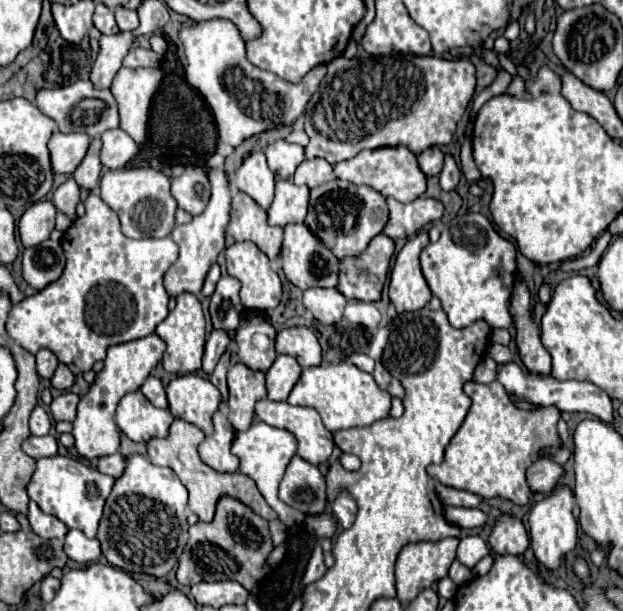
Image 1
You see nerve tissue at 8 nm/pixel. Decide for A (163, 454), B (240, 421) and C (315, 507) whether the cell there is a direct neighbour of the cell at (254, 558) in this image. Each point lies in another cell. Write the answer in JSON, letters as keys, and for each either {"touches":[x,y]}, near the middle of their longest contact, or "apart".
{"A":{"touches":[241,503]},"B":"apart","C":"apart"}

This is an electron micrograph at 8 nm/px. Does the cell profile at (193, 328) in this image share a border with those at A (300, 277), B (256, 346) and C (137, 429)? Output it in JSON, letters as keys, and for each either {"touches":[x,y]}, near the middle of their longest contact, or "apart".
{"A":"apart","B":"apart","C":"apart"}

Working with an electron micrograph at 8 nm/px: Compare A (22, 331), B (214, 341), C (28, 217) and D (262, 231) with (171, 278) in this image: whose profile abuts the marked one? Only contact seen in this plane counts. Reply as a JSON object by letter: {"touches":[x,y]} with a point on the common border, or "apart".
{"A":{"touches":[169,266]},"B":"apart","C":"apart","D":{"touches":[229,213]}}

